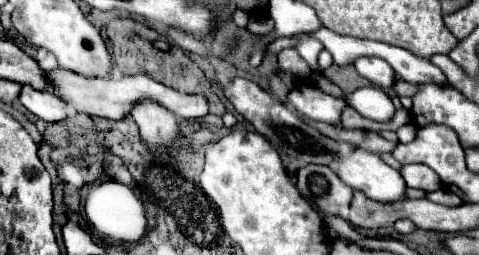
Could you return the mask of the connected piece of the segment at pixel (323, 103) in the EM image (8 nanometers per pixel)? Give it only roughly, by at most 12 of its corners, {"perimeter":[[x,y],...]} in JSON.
{"perimeter":[[301,82],[286,105],[312,121],[340,123],[346,101]]}

